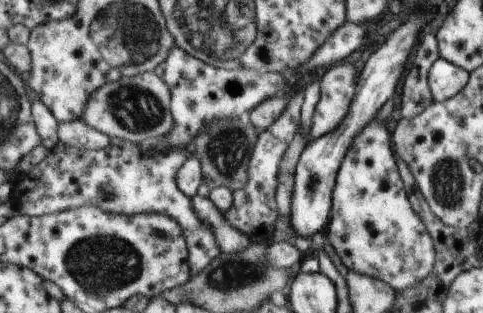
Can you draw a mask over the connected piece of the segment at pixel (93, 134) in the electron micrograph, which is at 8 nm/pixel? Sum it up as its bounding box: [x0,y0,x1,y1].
[59,119,113,151]

